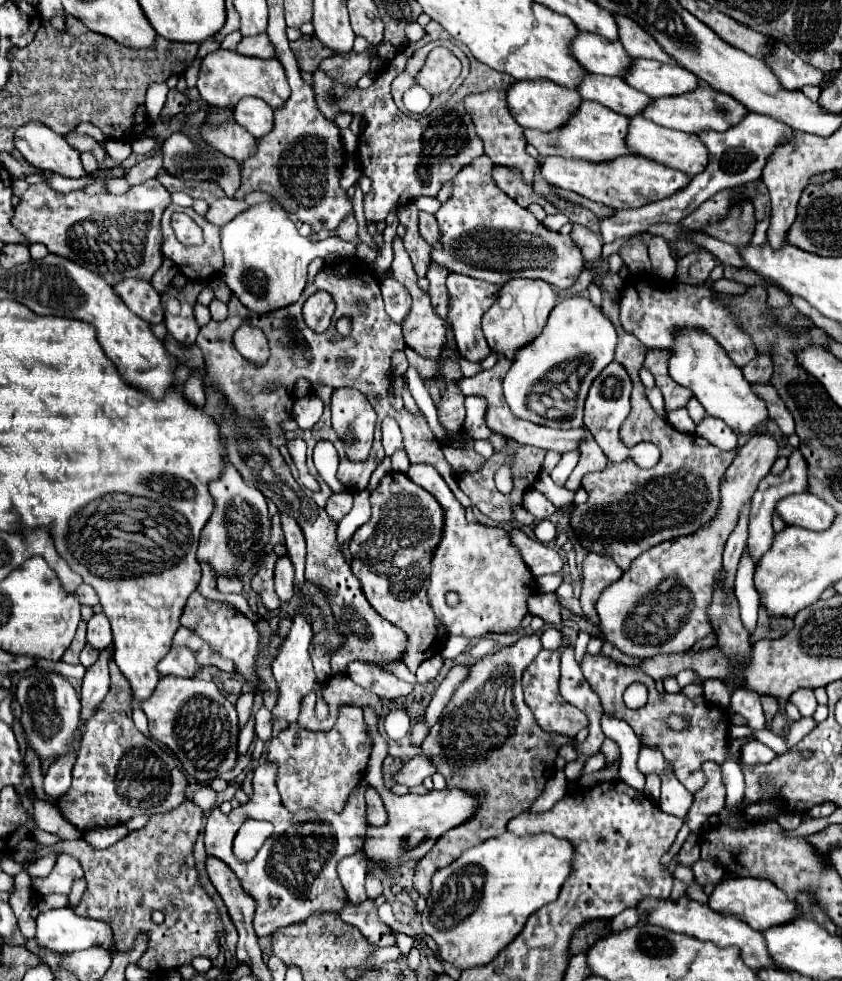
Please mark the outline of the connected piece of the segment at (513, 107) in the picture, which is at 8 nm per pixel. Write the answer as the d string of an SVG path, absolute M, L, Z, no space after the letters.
M516 82L508 90L508 108L514 120L522 128L532 128L542 132L552 132L552 130L558 130L558 126L566 126L566 122L570 120L574 110L578 110L580 104L582 104L582 98L576 90L566 90L550 82Z

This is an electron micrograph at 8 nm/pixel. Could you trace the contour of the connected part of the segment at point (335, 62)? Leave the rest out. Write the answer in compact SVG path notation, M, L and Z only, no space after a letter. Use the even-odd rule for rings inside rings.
M370 46L366 52L360 54L350 50L348 54L336 54L332 58L322 60L320 68L334 80L340 80L344 84L348 82L348 86L356 86L358 78L370 72L376 54L378 54L378 46Z

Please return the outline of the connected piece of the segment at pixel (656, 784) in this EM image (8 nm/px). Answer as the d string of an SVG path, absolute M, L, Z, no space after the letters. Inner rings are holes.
M648 776L646 778L646 790L644 790L644 794L648 798L652 798L654 802L656 802L656 798L660 798L660 780L658 780L658 776Z

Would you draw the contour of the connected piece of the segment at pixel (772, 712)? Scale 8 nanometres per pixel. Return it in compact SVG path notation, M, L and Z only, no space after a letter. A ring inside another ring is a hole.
M762 698L762 708L764 708L764 714L766 714L766 730L772 728L772 718L776 716L778 712L778 700L776 698Z

